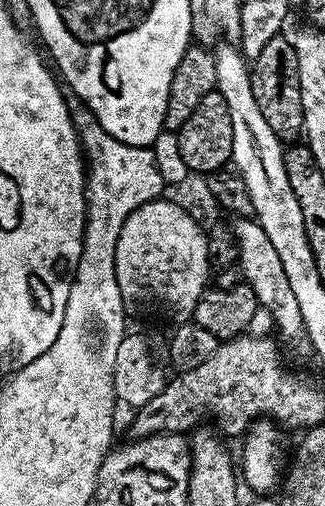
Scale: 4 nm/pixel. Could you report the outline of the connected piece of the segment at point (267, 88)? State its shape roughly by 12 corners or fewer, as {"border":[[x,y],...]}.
{"border":[[284,36],[251,59],[254,104],[281,143],[304,134],[298,56]]}

